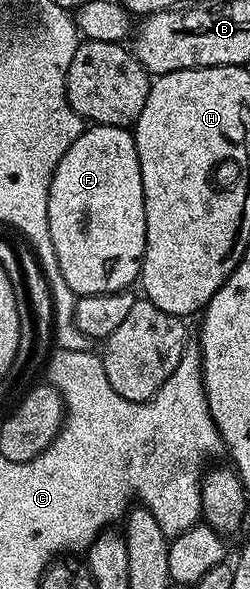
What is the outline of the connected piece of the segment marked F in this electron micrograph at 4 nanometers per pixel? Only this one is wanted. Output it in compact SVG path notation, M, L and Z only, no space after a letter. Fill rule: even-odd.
M90 124L71 143L71 147L59 159L49 184L49 198L47 199L47 223L51 227L51 243L55 243L55 259L59 259L59 271L63 271L63 279L67 279L67 287L82 297L99 295L100 293L120 293L130 288L129 284L138 280L141 271L141 260L145 254L145 208L143 207L143 175L139 171L139 155L135 147L135 139L128 128L119 125Z

